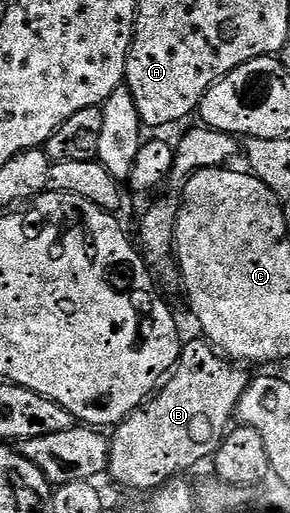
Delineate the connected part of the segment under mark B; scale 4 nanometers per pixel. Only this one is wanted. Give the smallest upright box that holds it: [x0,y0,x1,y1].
[107,336,250,492]

